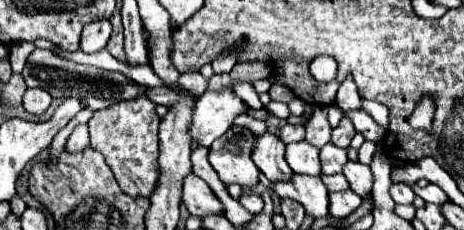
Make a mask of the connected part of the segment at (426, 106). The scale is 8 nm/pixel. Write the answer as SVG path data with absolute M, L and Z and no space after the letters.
M427 96L419 102L419 106L415 108L413 116L411 116L411 124L417 128L429 128L431 120L433 120L433 112L435 112L435 104L433 100Z

